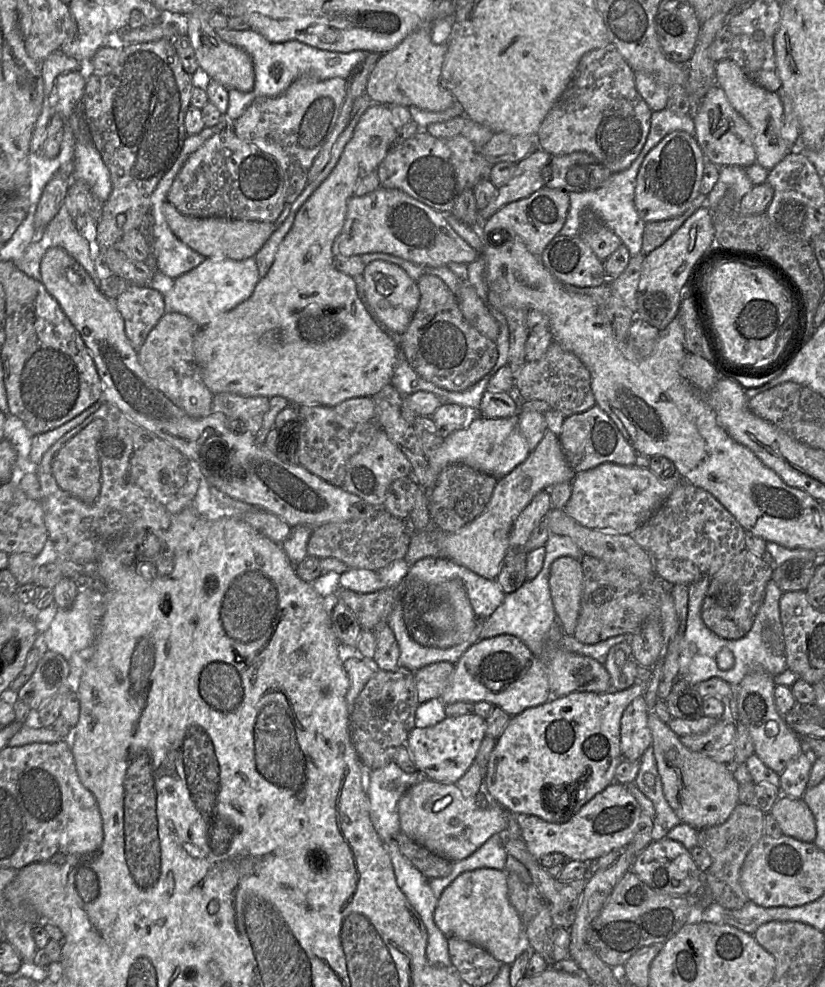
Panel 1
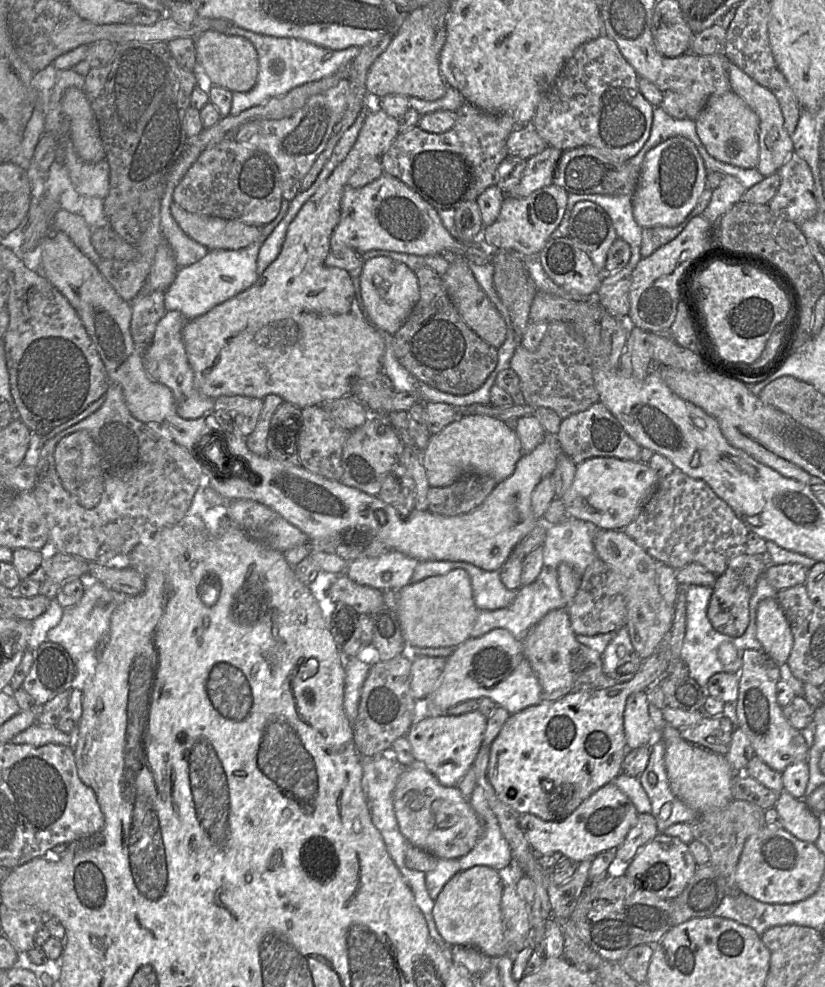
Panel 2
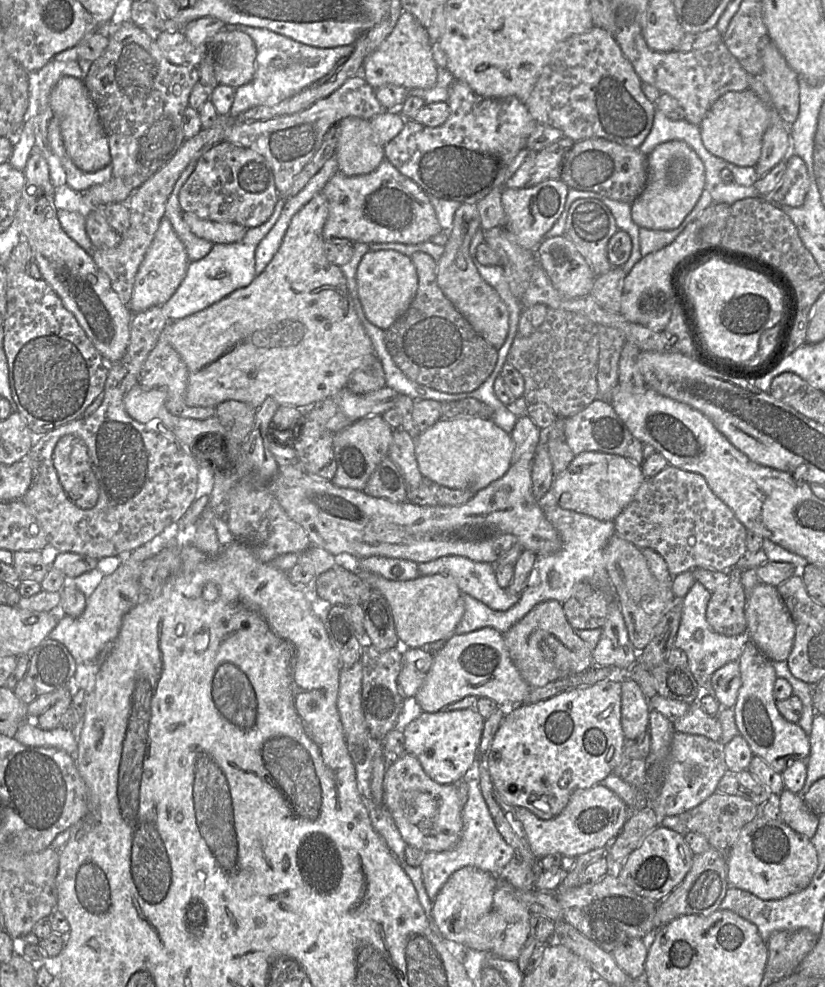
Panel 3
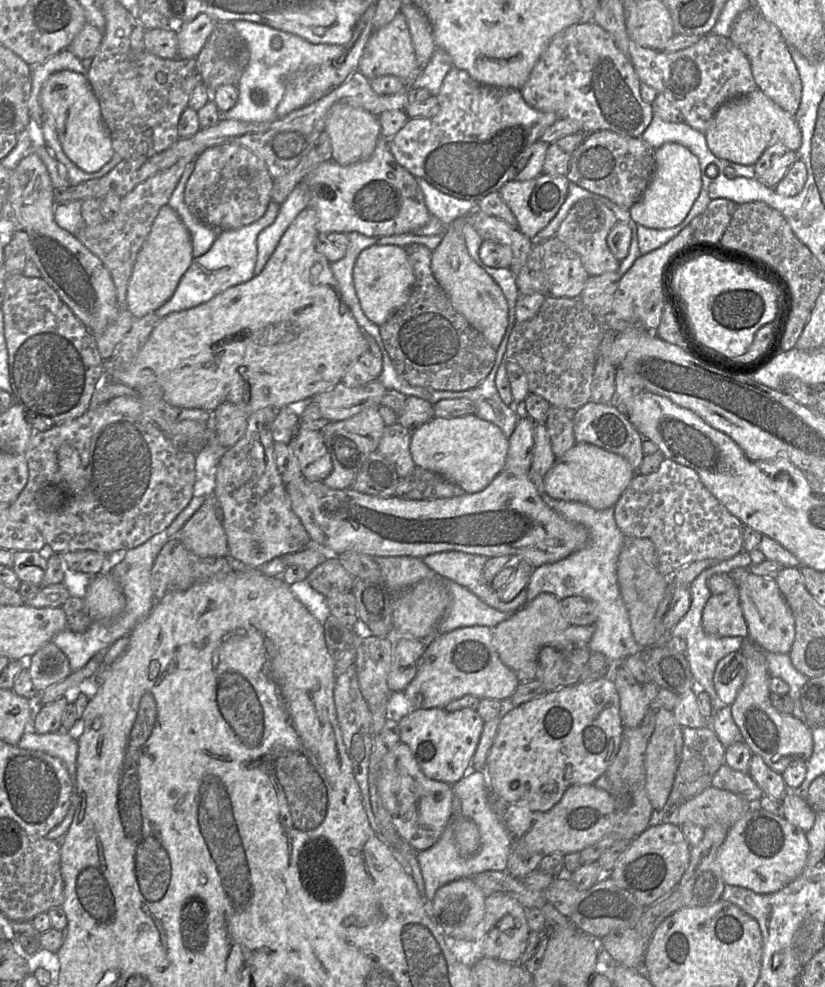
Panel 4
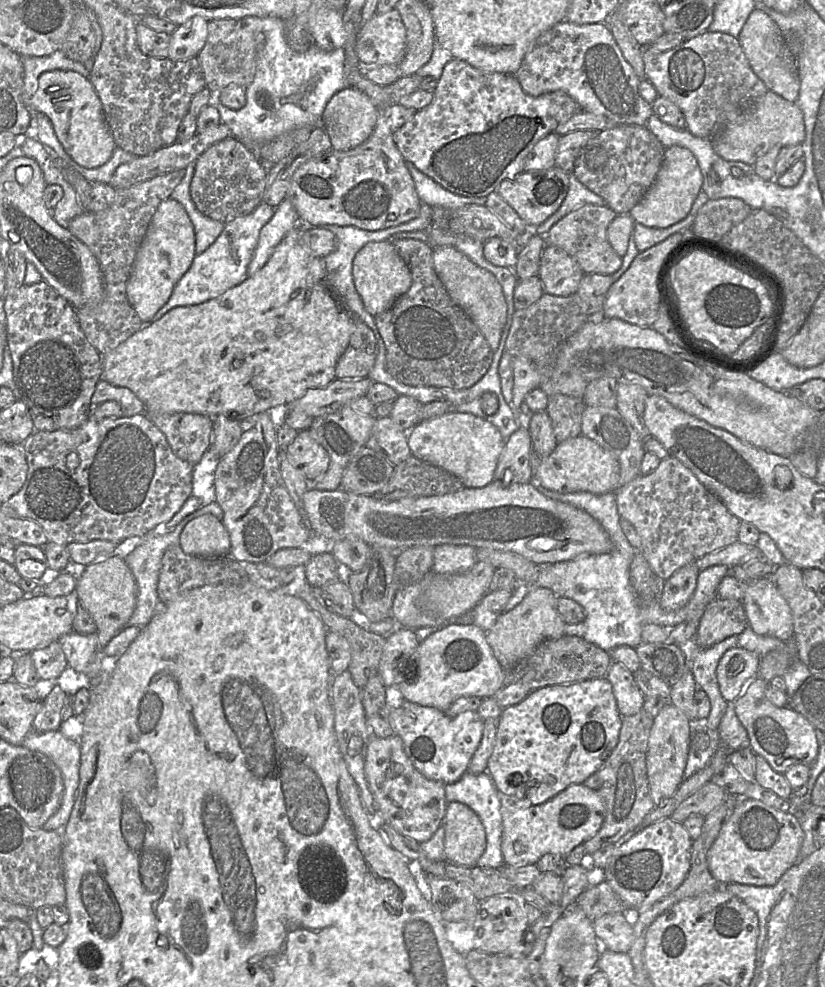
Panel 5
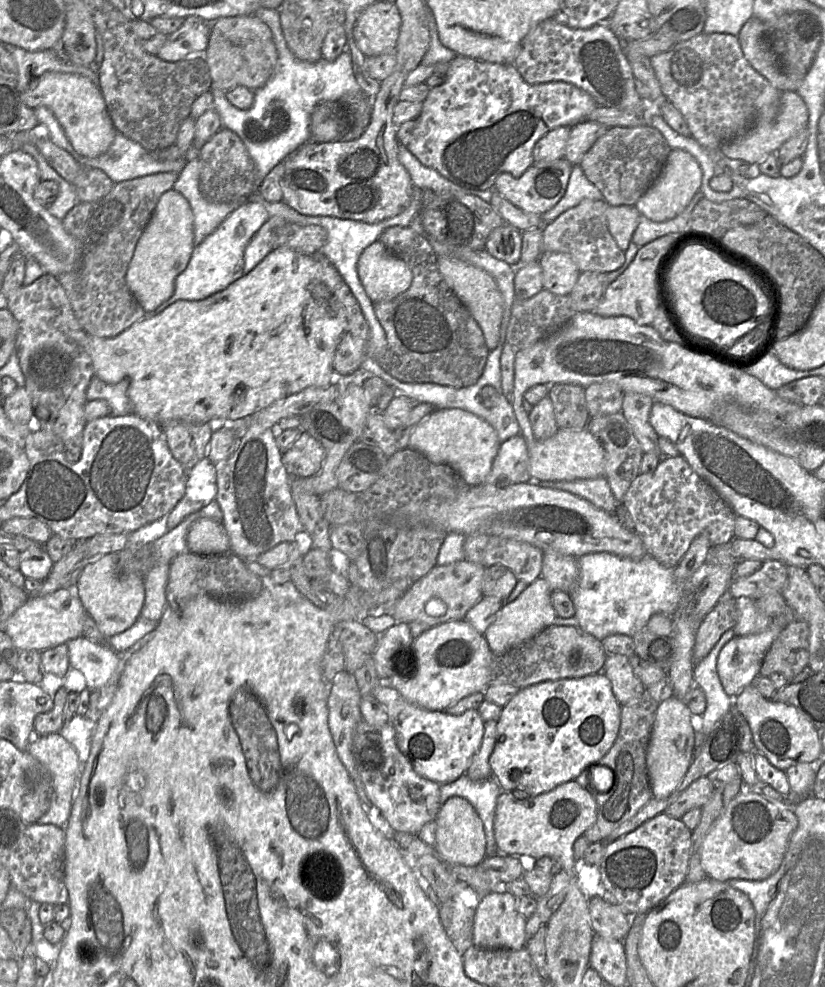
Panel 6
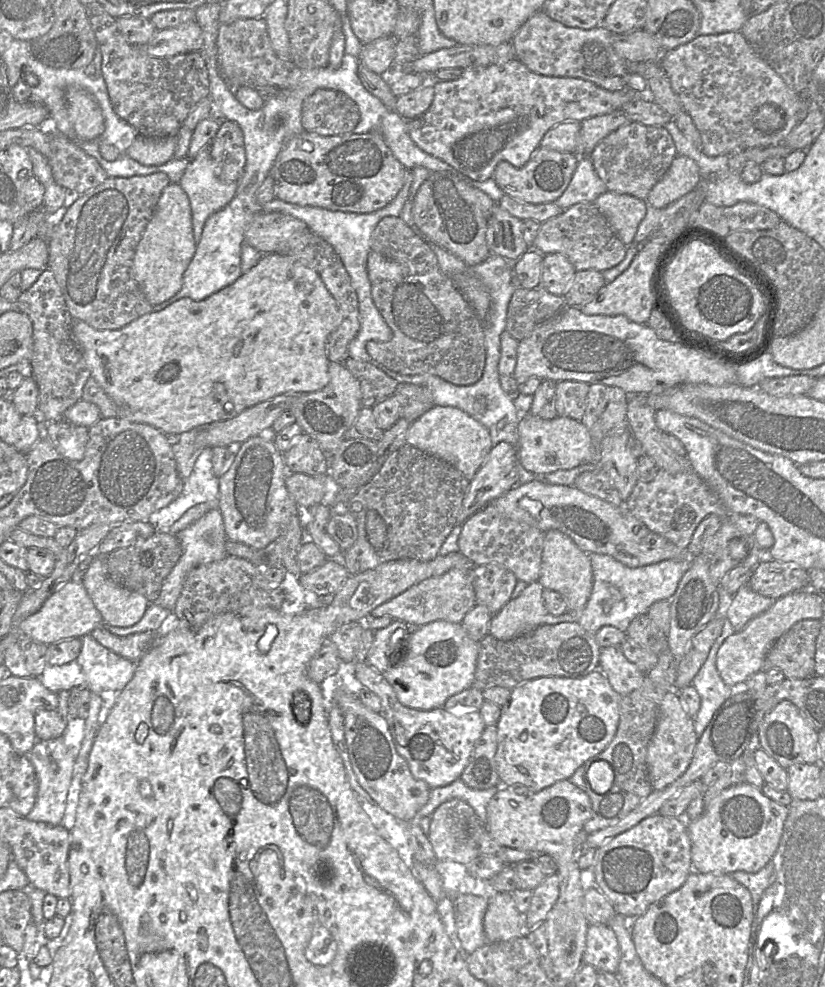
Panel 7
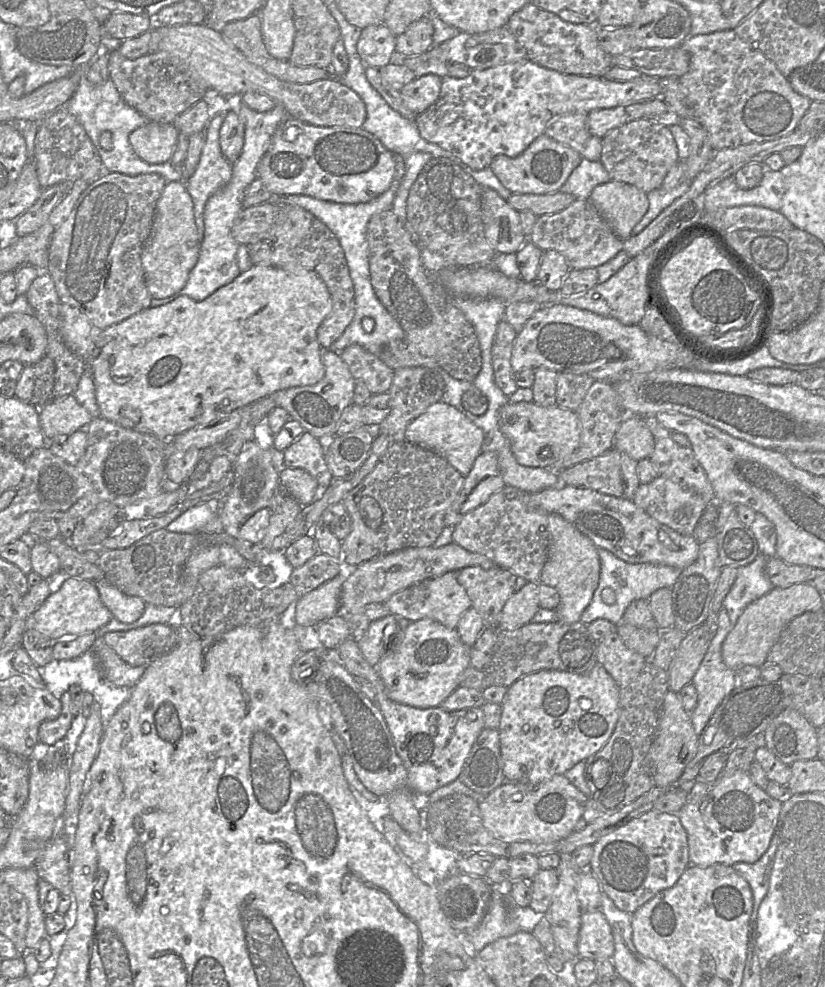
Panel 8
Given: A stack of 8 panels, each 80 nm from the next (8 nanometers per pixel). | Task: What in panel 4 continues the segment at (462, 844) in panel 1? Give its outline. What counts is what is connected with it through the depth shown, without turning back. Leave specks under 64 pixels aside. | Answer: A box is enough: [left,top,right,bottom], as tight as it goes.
[378,742,452,851]

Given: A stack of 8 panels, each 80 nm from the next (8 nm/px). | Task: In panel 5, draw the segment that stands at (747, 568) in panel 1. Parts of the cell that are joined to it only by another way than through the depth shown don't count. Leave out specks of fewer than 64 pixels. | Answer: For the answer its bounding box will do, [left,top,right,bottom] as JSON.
[694,596,748,648]

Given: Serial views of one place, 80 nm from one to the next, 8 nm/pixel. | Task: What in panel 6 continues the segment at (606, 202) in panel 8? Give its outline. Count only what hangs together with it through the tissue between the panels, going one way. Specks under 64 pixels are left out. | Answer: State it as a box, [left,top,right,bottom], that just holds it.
[606,205,640,251]

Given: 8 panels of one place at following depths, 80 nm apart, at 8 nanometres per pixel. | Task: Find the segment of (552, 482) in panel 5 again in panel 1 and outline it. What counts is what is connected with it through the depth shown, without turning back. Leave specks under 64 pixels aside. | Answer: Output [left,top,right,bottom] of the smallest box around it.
[564,463,680,535]

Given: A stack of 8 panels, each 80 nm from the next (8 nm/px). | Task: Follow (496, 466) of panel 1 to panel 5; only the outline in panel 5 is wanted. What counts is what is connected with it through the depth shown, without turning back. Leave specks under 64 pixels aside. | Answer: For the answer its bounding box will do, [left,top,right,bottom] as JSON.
[407,412,505,488]

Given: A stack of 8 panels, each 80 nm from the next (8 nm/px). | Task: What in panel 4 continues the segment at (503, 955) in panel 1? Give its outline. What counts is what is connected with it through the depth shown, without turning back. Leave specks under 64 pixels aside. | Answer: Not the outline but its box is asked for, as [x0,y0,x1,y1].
[432,878,485,939]

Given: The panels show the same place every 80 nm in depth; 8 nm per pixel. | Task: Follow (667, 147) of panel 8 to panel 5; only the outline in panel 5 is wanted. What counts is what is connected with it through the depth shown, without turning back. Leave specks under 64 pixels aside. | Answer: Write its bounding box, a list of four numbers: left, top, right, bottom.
[572,125,665,214]

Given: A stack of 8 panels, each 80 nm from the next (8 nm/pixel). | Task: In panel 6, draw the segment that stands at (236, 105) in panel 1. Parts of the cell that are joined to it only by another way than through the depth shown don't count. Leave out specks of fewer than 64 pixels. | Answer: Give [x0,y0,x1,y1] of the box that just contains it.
[211,7,362,183]

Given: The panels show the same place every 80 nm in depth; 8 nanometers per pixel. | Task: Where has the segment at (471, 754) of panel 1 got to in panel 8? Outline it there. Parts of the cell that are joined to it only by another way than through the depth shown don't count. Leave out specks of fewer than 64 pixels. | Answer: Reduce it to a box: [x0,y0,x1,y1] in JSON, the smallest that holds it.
[337,639,484,795]

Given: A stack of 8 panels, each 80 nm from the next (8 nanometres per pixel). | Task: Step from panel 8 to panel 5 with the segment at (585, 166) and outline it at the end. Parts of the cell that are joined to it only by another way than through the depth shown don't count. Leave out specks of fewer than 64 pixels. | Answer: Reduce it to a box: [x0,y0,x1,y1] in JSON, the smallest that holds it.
[533,174,607,236]

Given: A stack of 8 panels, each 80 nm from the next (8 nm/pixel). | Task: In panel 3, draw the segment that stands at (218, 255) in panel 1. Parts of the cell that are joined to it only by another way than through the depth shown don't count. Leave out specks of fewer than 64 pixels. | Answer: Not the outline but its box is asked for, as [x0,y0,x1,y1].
[183,211,245,244]

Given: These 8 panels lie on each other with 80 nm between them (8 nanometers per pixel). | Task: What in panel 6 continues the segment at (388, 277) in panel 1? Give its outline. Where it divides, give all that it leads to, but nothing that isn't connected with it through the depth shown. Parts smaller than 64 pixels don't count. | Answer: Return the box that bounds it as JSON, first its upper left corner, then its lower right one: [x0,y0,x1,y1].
[357,241,413,305]

